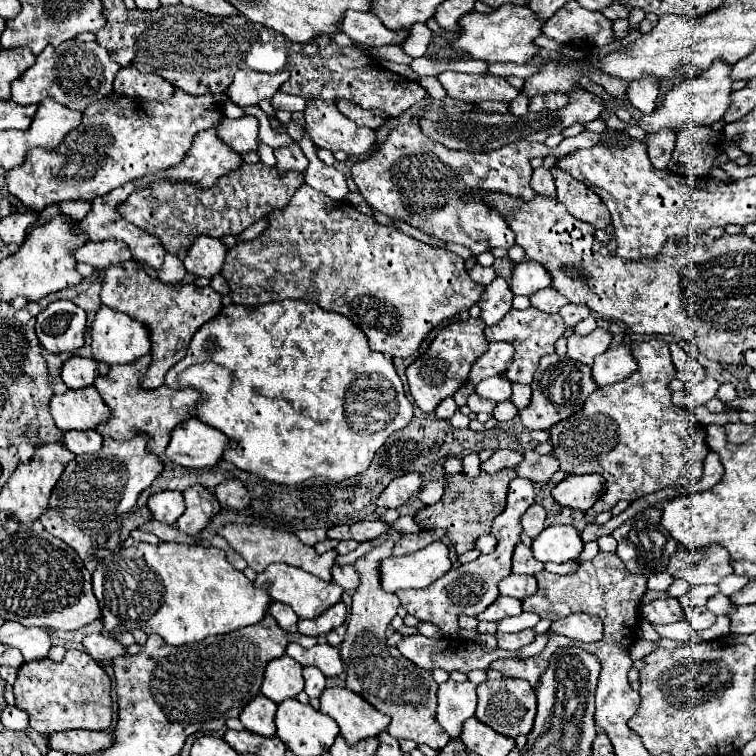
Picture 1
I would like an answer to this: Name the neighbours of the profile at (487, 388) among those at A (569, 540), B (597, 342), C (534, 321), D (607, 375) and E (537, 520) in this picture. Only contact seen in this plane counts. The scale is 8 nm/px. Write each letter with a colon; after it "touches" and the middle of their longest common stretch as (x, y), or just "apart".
A: apart
B: apart
C: touches (508, 379)
D: apart
E: apart

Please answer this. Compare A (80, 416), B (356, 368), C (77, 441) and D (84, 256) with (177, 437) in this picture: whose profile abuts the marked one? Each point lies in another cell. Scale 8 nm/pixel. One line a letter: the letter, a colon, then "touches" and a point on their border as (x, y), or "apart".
A: apart
B: touches (218, 430)
C: apart
D: apart

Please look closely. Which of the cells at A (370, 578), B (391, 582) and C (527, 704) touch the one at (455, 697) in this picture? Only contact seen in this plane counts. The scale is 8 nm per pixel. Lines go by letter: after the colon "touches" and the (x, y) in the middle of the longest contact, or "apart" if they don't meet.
A: touches (436, 715)
B: apart
C: touches (476, 699)

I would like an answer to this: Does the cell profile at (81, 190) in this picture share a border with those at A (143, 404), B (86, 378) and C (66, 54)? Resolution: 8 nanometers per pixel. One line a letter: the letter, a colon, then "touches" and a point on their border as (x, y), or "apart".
A: apart
B: apart
C: touches (94, 101)

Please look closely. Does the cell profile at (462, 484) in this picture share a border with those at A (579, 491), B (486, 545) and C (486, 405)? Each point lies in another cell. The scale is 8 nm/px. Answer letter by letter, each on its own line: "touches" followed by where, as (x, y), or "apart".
A: apart
B: touches (478, 537)
C: apart

